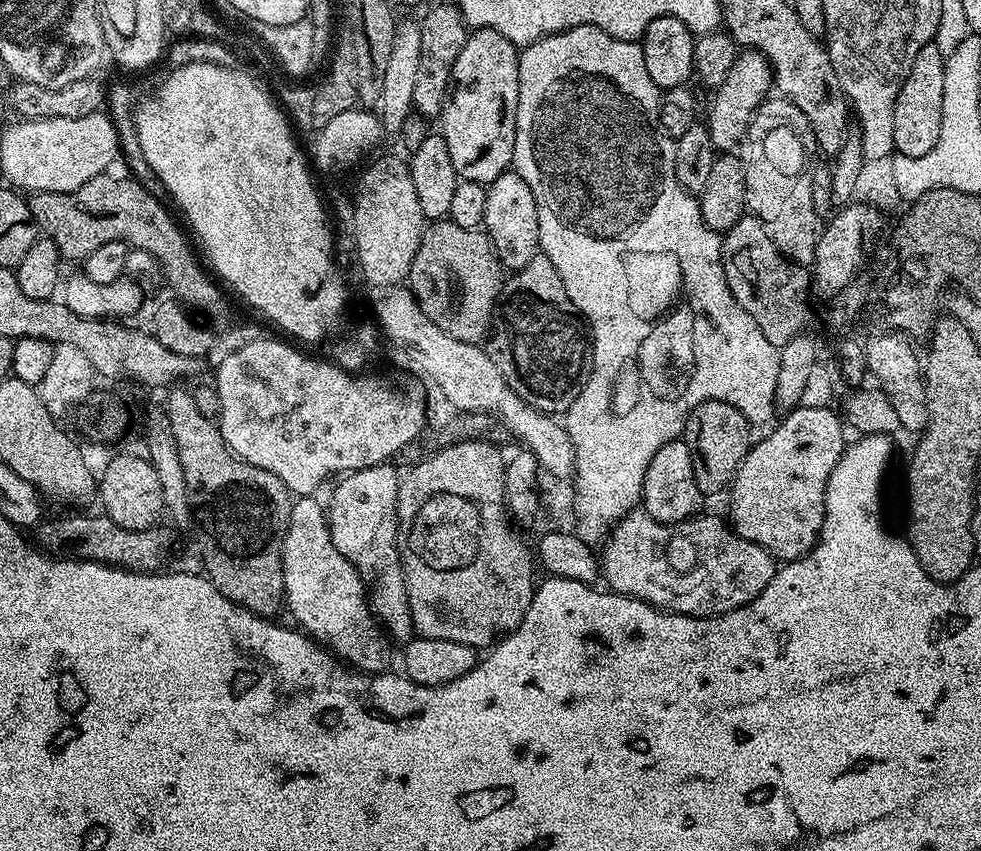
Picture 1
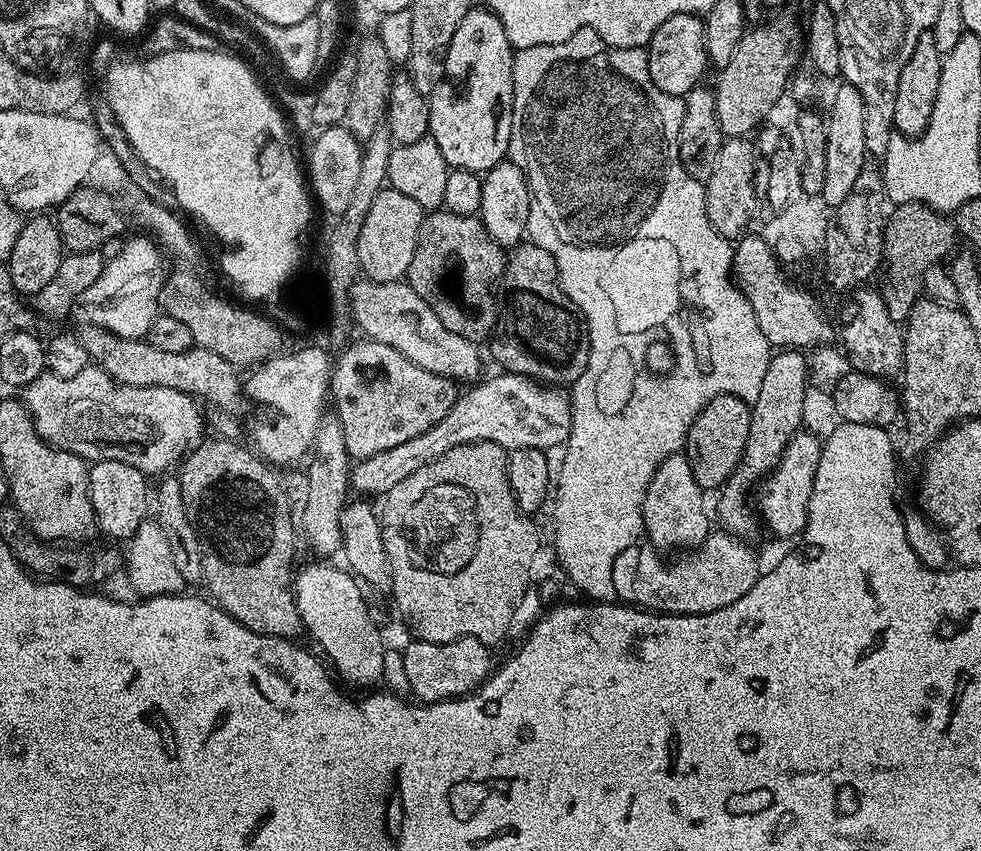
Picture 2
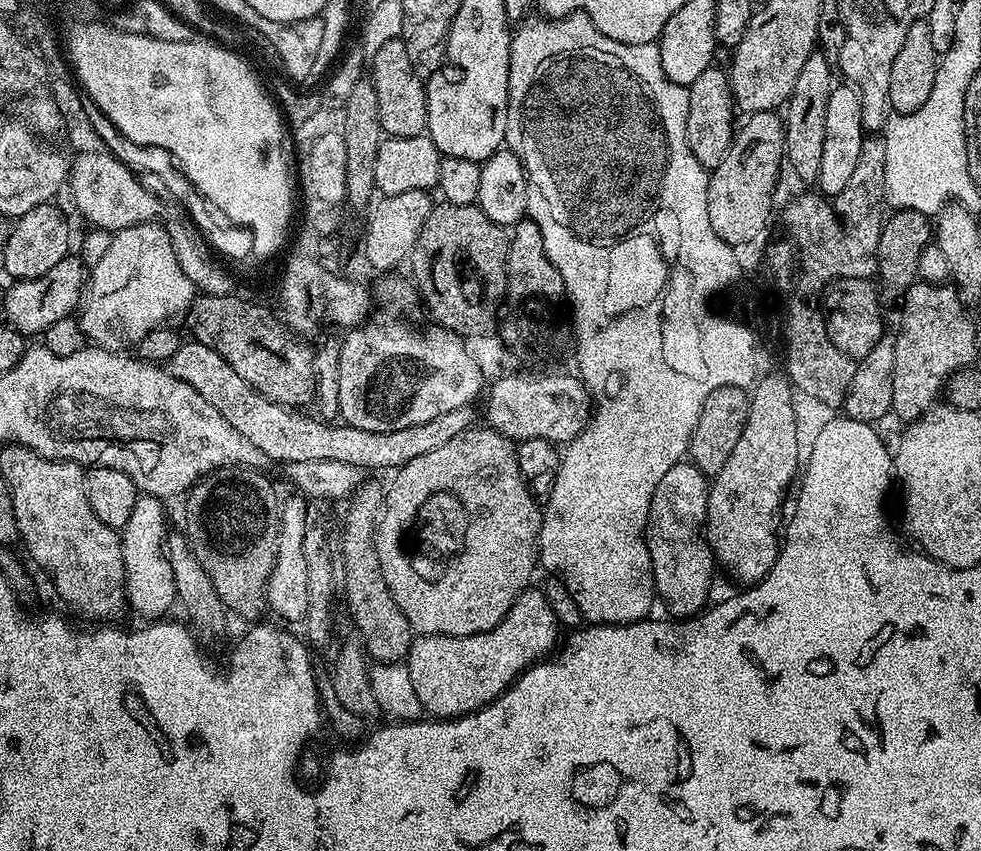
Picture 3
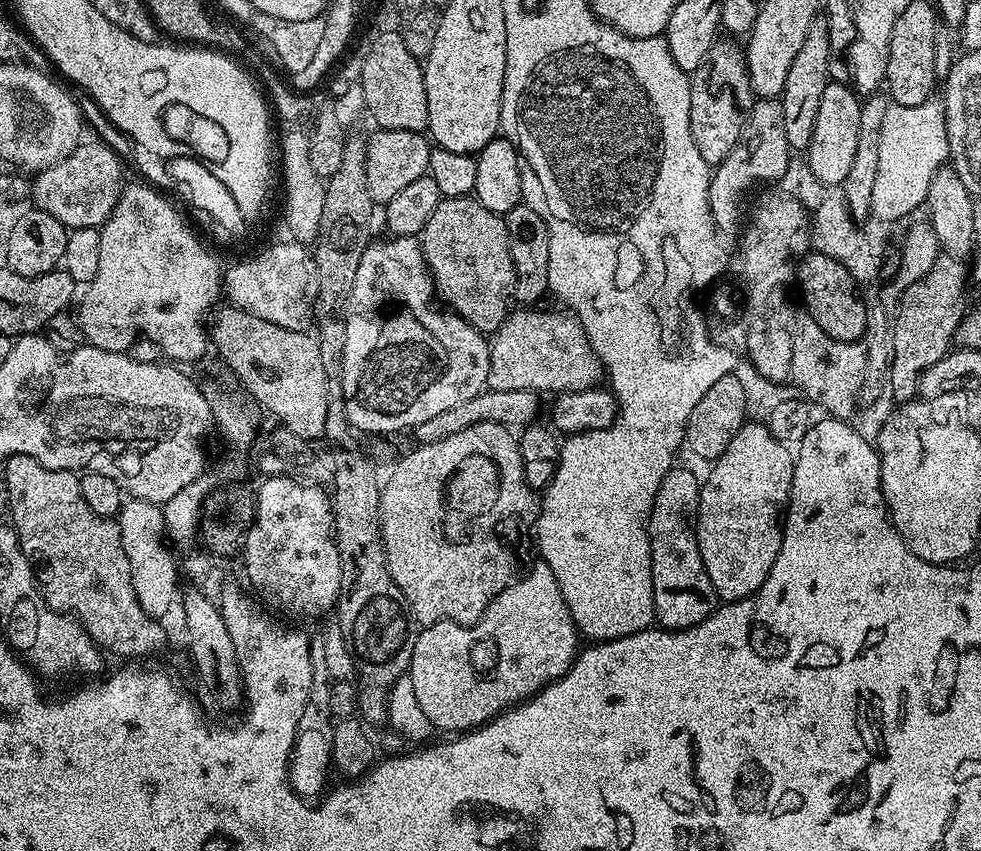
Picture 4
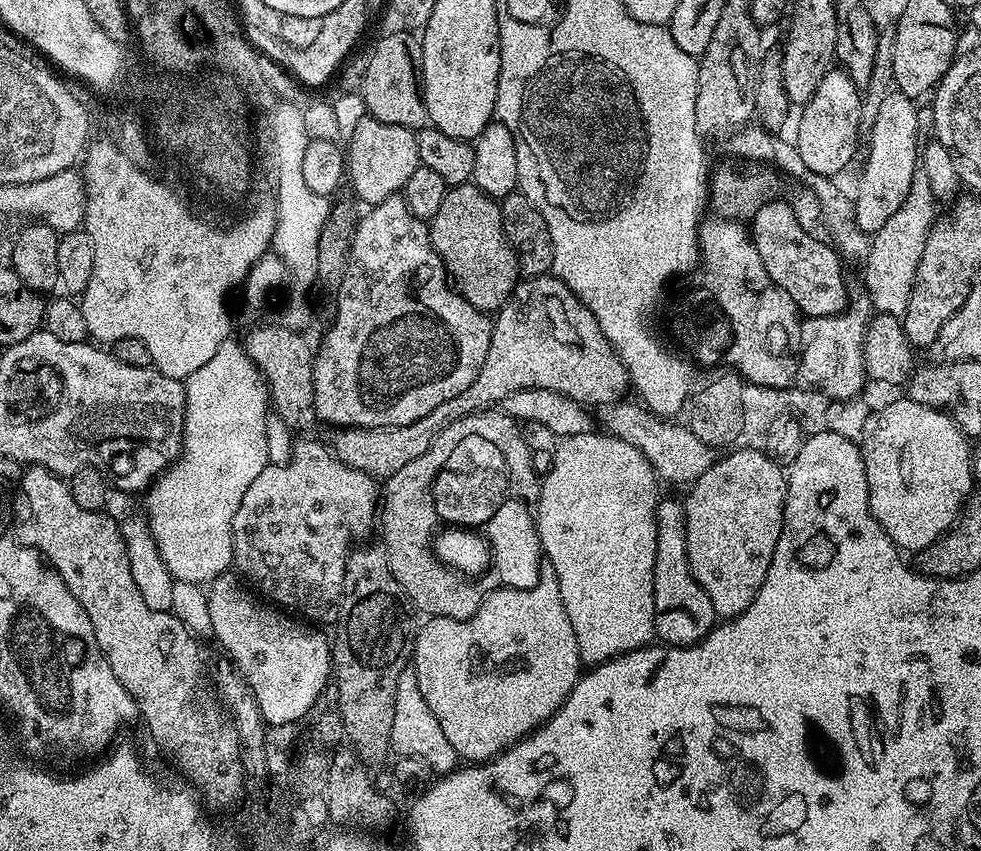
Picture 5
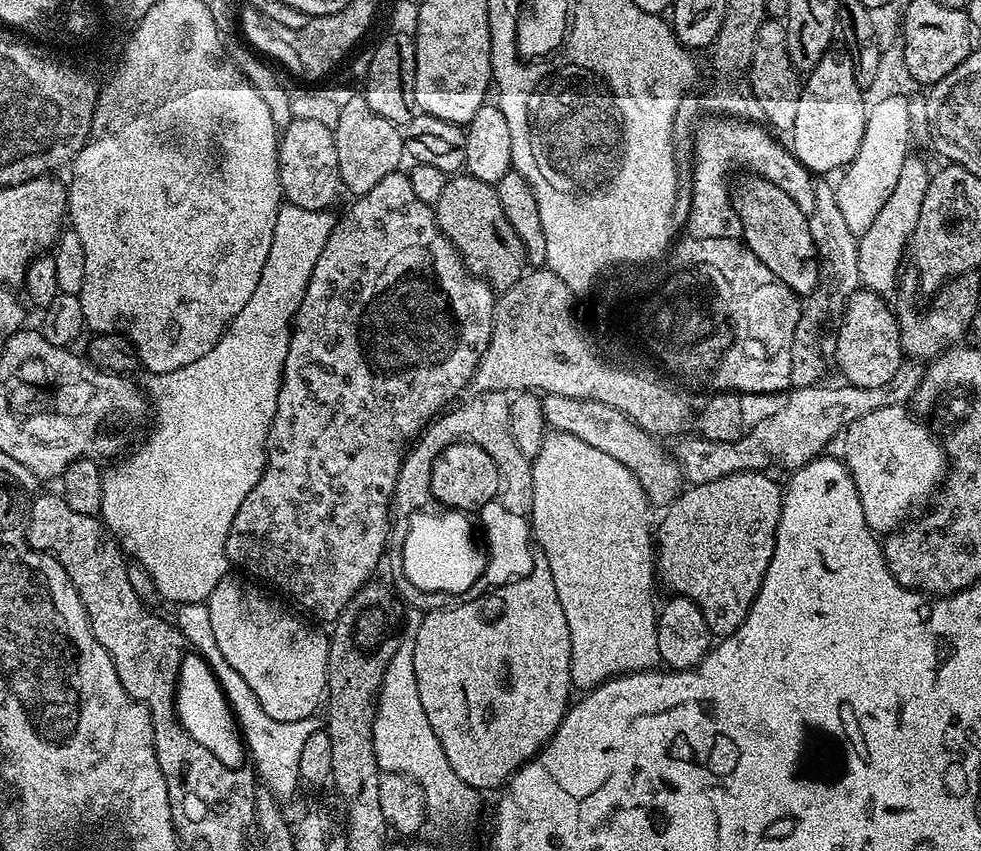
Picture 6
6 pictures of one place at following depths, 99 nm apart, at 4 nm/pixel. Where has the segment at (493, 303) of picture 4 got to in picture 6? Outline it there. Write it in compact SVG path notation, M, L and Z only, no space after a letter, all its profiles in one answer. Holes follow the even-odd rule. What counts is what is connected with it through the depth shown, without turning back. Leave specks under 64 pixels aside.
M467 174L453 175L446 182L442 198L438 198L434 211L442 234L446 234L446 238L460 252L464 264L491 288L509 288L524 275L526 257L522 238L514 234L514 226L510 226L506 219L494 184L487 184Z

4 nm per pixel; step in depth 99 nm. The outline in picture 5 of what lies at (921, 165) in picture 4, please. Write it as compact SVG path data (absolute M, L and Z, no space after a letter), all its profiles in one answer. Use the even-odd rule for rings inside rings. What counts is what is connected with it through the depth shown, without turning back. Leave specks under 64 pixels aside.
M892 90L887 98L883 99L882 106L878 109L877 120L874 122L871 131L867 133L868 157L864 160L864 169L860 172L860 181L856 184L854 193L854 214L857 224L864 233L871 234L882 230L887 220L906 202L906 194L910 194L910 182L918 170L918 143L916 135L920 132L920 120L916 117L916 108L911 99L901 94L899 90Z

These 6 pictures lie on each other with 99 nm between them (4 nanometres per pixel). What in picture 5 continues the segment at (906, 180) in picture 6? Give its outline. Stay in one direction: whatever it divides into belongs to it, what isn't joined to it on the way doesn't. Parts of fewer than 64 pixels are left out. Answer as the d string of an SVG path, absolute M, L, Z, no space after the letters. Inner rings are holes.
M917 170L910 182L910 194L906 194L906 202L898 206L897 212L882 226L882 230L871 233L868 255L862 260L864 277L862 283L868 291L868 297L873 309L882 316L903 317L910 306L910 290L914 286L914 278L918 274L918 262L922 262L922 250L926 250L926 238L930 234L933 224L938 219L937 198L930 188L930 181L926 174Z

